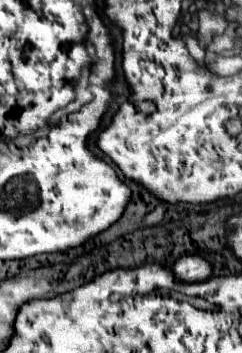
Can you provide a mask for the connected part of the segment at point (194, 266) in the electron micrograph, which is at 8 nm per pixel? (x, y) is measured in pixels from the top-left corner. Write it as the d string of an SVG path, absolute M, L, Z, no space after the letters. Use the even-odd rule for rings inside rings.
M184 255L176 261L174 273L180 281L204 281L212 275L214 265L200 255Z

